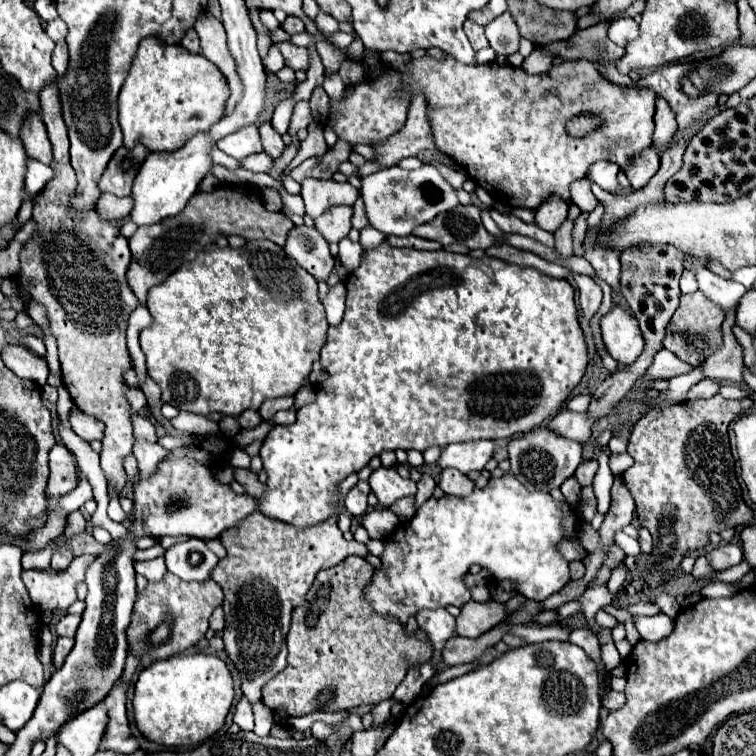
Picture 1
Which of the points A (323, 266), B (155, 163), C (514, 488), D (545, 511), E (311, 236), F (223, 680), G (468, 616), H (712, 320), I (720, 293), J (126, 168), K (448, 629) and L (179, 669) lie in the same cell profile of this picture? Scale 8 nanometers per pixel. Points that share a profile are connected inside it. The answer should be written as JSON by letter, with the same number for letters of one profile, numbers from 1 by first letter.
{"A":1,"B":2,"C":3,"D":3,"E":1,"F":4,"G":5,"H":6,"I":7,"J":8,"K":9,"L":4}

